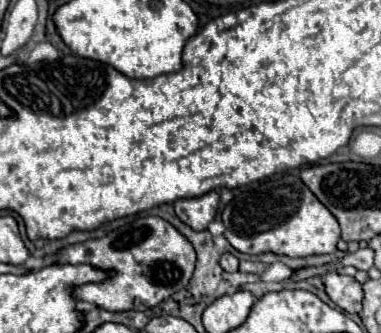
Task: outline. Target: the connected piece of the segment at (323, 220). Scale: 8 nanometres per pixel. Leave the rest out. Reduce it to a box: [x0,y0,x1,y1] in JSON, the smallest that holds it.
[224,173,340,257]

